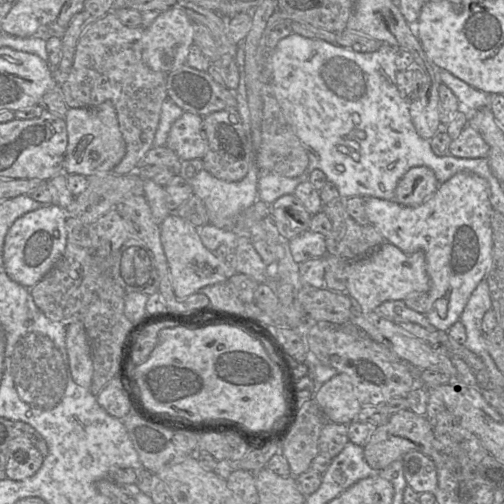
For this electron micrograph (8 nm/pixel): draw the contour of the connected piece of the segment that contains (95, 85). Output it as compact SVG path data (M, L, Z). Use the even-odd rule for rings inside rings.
M112 11L90 24L76 46L68 73L53 67L52 76L69 108L92 108L110 100L115 106L119 128L126 143L126 154L113 169L124 175L140 169L145 154L153 147L161 107L168 99L165 74L155 72L141 58L143 28L123 25Z

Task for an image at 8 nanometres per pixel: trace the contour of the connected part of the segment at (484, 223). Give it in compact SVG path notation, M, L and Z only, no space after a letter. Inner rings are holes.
M459 172L440 184L433 195L419 206L403 206L393 200L365 197L364 207L370 224L386 242L406 254L420 254L430 279L432 309L425 314L437 331L447 332L459 318L477 285L492 265L491 215L486 180Z

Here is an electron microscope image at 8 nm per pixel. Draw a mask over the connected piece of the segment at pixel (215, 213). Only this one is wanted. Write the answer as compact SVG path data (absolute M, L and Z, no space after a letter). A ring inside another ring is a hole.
M201 159L183 160L181 161L181 171L179 175L187 180L192 187L193 194L198 196L204 203L208 216L208 224L223 230L236 229L238 215L259 200L259 171L255 163L248 174L238 182L219 180L202 169L204 169L204 164ZM195 170L197 171L196 175L194 175Z

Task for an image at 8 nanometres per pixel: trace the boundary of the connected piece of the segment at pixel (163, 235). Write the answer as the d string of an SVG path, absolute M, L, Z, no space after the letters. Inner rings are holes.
M170 214L159 225L160 240L167 258L170 281L179 298L186 298L210 285L226 282L235 270L227 260L221 259L202 243L197 227L177 214Z

